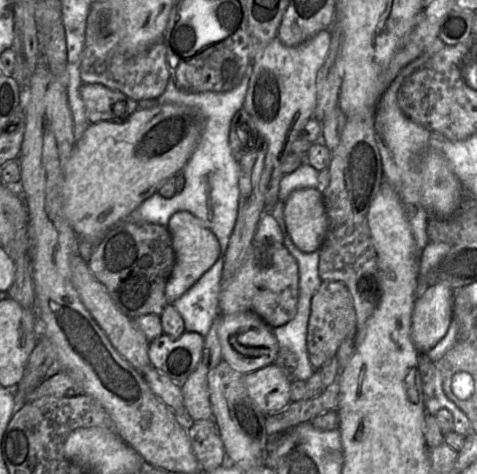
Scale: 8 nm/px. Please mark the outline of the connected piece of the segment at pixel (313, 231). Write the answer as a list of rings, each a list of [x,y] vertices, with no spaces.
[[[316,188],[296,189],[284,201],[287,235],[304,253],[319,251],[327,232],[323,195]]]

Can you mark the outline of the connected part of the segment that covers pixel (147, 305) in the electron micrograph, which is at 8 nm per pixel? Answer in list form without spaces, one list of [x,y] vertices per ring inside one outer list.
[[[125,220],[110,229],[94,249],[88,266],[94,277],[108,290],[117,309],[130,319],[147,314],[160,315],[169,305],[165,288],[175,263],[175,252],[171,235],[165,226],[158,224]]]

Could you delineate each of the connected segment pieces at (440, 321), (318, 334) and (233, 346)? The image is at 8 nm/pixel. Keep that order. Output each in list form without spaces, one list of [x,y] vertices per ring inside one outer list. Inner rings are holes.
[[[442,284],[417,295],[412,314],[411,339],[419,352],[432,349],[447,333],[453,319],[453,290]]]
[[[322,281],[311,299],[307,325],[308,357],[314,370],[336,356],[340,344],[355,327],[356,313],[347,287],[337,281]]]
[[[252,312],[220,315],[218,336],[223,360],[244,375],[272,364],[280,349],[273,329]]]

